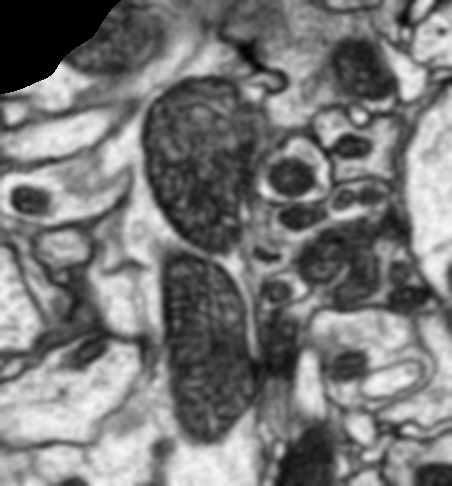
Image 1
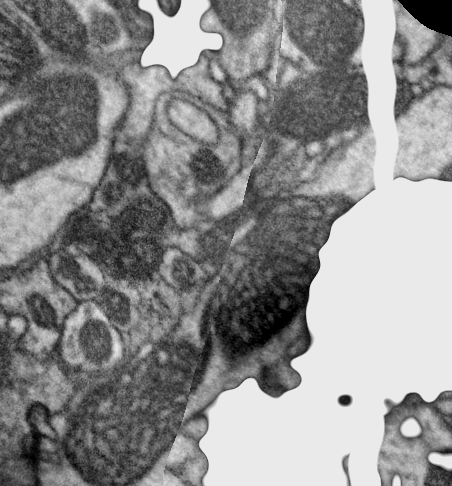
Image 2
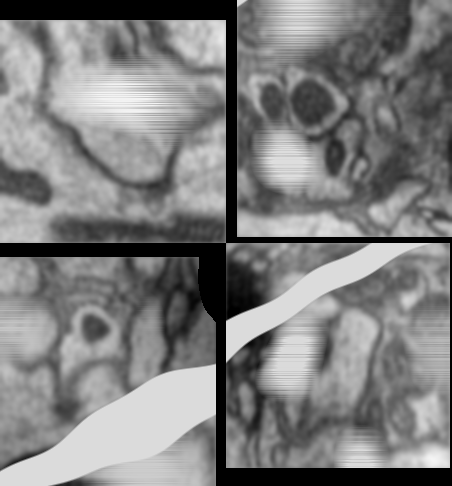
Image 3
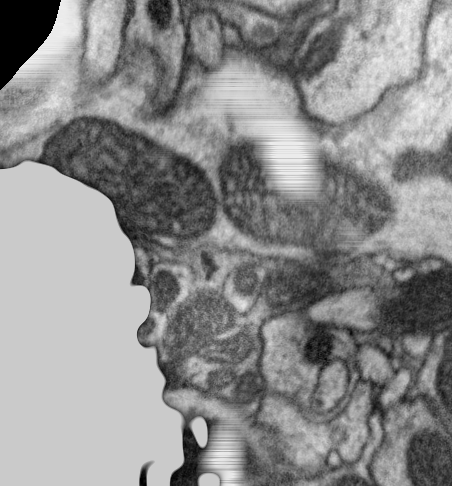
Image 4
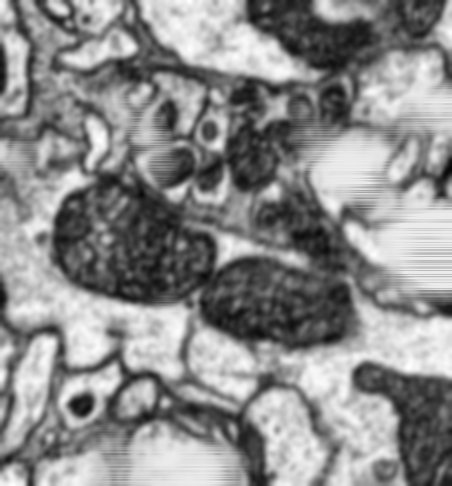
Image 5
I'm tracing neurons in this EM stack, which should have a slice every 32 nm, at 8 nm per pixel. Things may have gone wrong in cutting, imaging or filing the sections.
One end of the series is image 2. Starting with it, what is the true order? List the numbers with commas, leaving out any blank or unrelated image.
2, 1, 4, 3, 5

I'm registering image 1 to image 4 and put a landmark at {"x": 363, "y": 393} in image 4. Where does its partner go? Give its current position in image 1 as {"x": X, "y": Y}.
{"x": 387, "y": 415}

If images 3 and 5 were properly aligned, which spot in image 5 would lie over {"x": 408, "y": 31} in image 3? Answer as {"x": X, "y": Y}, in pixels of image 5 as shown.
{"x": 60, "y": 213}

